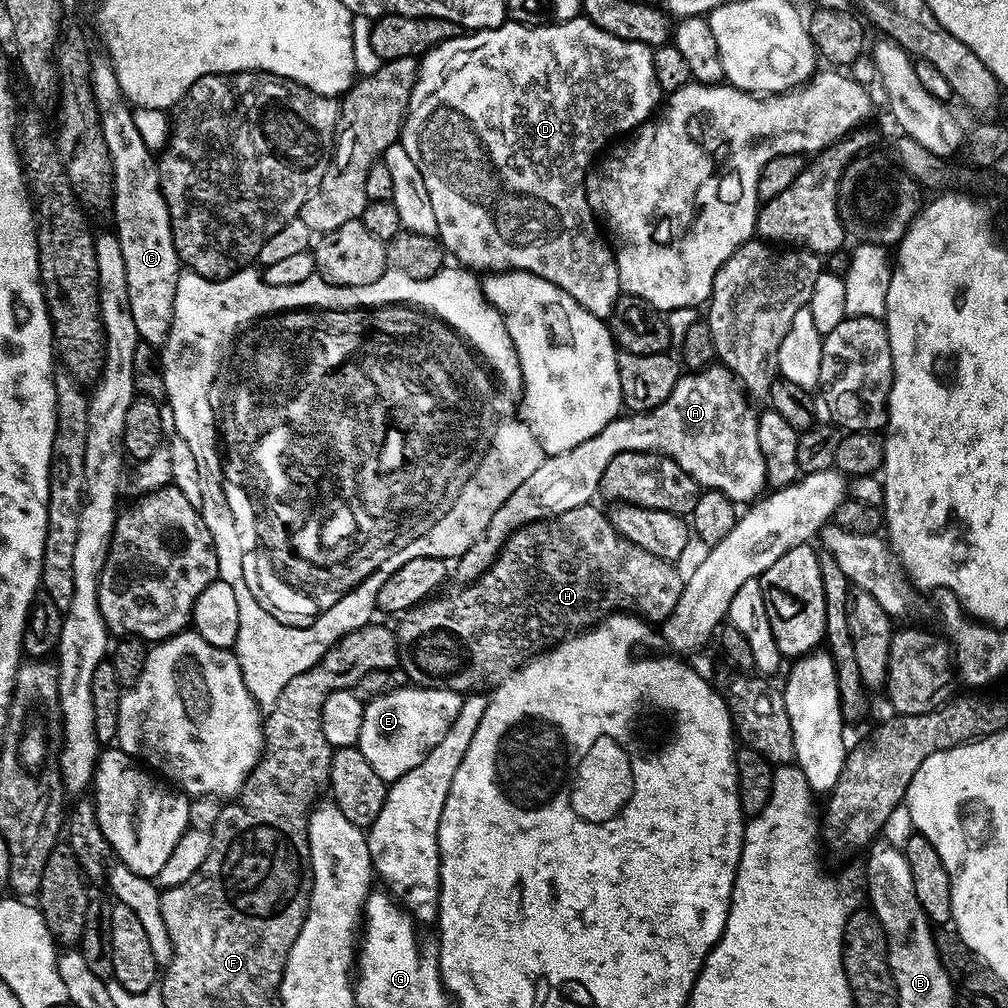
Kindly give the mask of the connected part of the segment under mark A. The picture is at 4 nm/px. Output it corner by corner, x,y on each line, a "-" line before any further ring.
713,362
707,368
692,370
681,375
670,398
666,398
666,402
662,402
653,412
621,414
609,422
594,438
586,438
586,442
578,442
574,450
545,456
538,470
534,470
534,474
530,474
530,478
526,478
526,482
522,482
522,486
518,486
518,490
514,490
514,494
510,494
510,498
506,498
506,502
498,506
494,518
490,518
490,526
486,526
486,530
474,542
474,546
470,546
470,550
466,550
463,556
459,557
454,568
455,575
457,572
464,582
478,579
487,568
492,566
500,549
516,529
524,524
532,524
548,516
557,516
566,510
574,510
578,506
589,503
593,499
592,495
595,497
600,491
600,479
606,466
610,466
610,458
623,452
658,452
661,456
669,456
674,462
678,462
678,466
682,466
682,470
686,470
686,474
695,478
701,489
720,491
733,502
755,501
765,491
768,475
766,461
762,458
762,446
758,446
758,422
756,421
758,412
751,406
753,407
740,381
729,368
719,362

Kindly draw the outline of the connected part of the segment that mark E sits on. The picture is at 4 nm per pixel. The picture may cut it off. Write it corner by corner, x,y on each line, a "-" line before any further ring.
397,686
389,688
380,696
367,701
362,714
362,734
358,745
360,752
374,766
374,774
386,782
402,778
450,730
450,722
458,718
458,710
462,710
464,696
449,688
422,688
419,686

